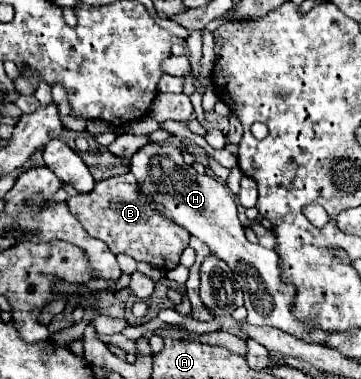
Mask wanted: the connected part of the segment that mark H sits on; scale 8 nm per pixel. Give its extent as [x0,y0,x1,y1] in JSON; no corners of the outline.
[129,142,327,344]

